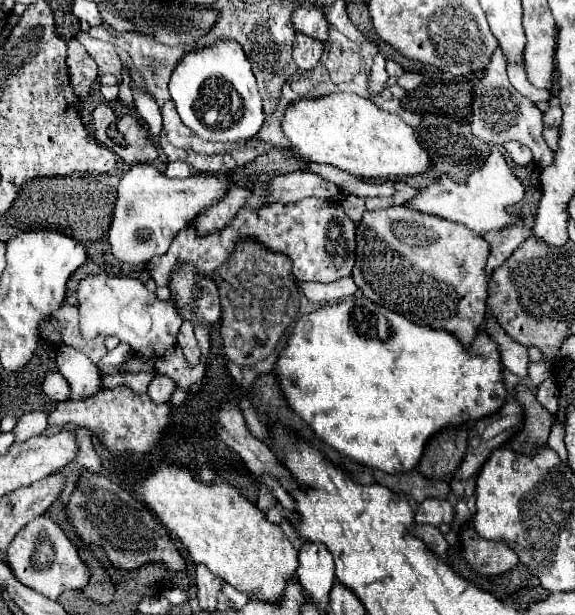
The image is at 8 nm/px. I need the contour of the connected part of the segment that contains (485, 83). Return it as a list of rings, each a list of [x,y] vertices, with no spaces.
[[[496,49],[490,65],[486,67],[484,77],[478,81],[478,85],[474,89],[470,127],[472,127],[472,135],[476,135],[478,139],[482,139],[486,143],[502,145],[510,139],[520,141],[534,153],[534,161],[538,161],[538,165],[550,165],[550,161],[554,159],[554,151],[544,143],[544,137],[542,137],[542,129],[544,129],[542,111],[538,111],[538,107],[530,99],[520,95],[510,85],[508,75],[506,75],[506,61],[504,61],[500,49]]]

